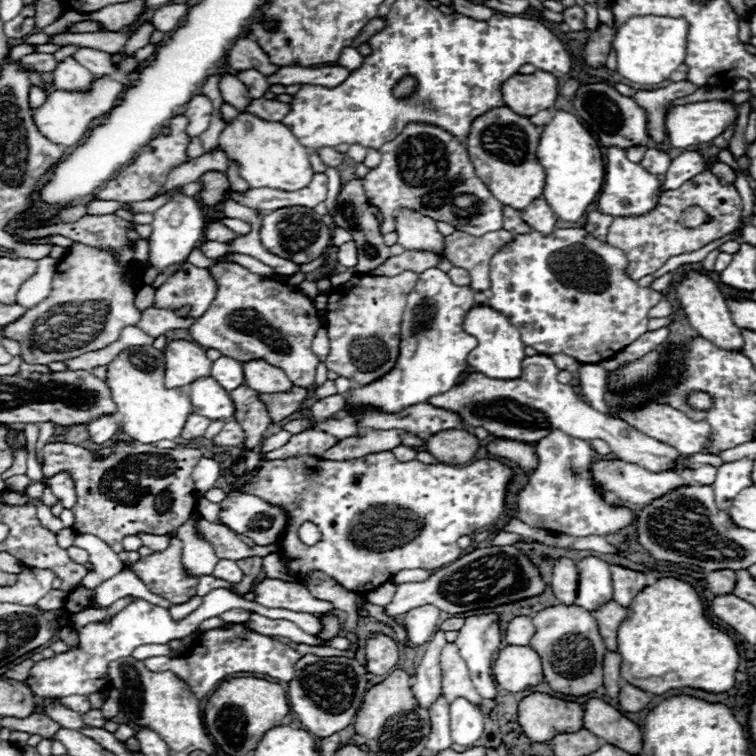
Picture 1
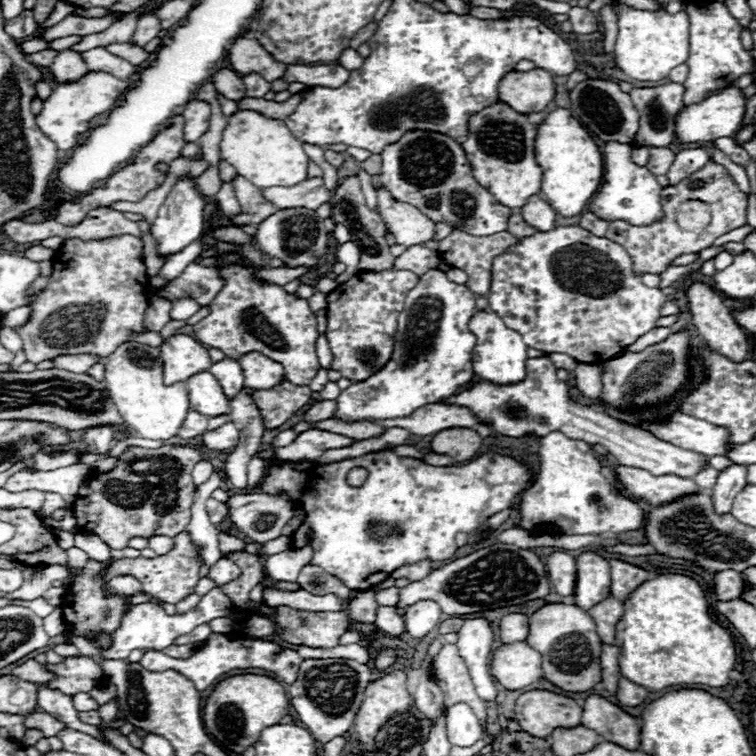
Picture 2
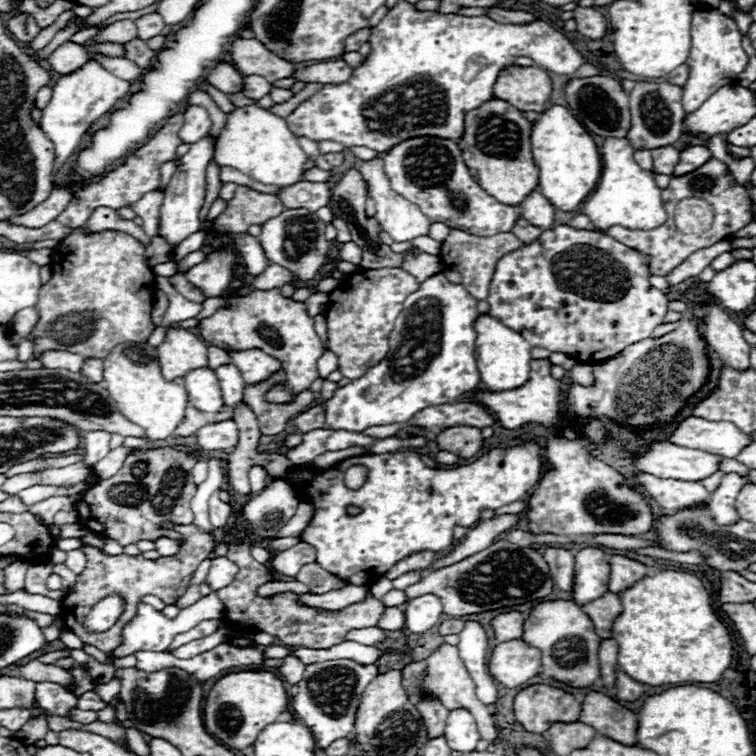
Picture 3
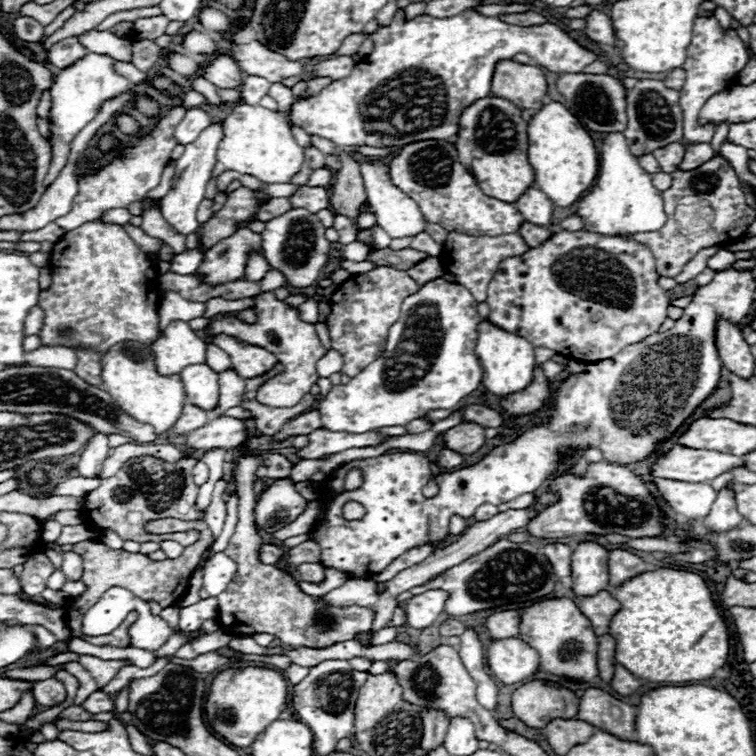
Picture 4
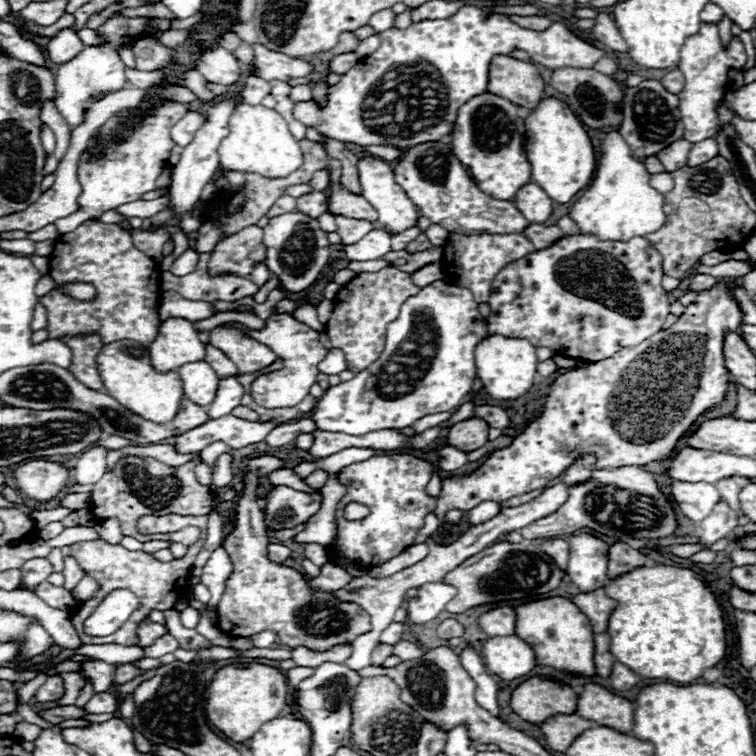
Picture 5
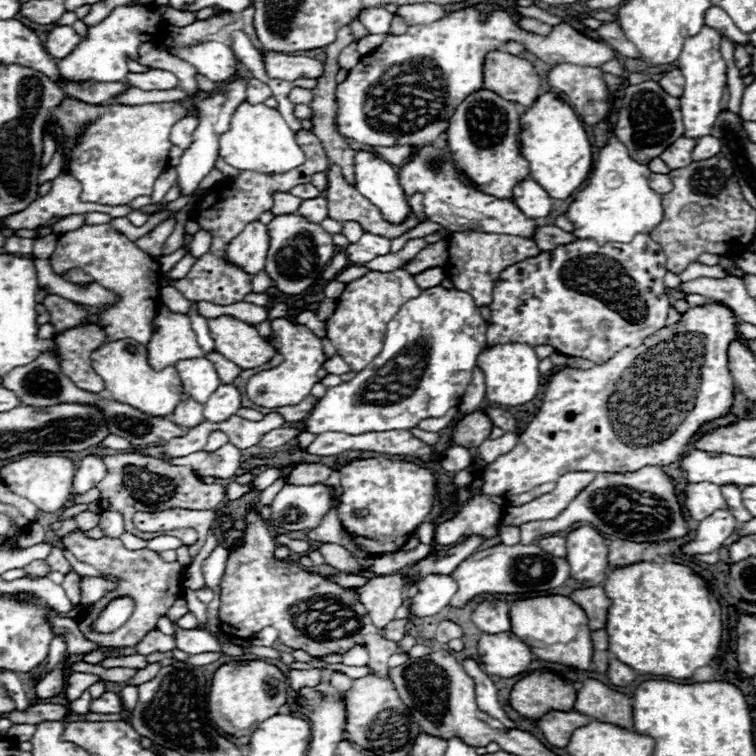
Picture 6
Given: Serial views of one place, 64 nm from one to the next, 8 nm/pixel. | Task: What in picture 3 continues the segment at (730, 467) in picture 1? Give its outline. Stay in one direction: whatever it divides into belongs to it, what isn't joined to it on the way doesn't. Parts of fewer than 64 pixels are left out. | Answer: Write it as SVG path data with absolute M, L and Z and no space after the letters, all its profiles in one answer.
M726 474L720 482L720 486L712 492L712 504L710 504L710 516L716 520L720 526L736 524L740 516L736 514L734 502L744 486L744 480L738 474Z

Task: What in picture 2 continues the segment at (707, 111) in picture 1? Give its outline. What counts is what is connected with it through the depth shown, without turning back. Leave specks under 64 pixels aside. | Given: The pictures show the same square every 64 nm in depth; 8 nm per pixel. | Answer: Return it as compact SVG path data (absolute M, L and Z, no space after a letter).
M728 86L718 94L706 98L692 108L682 108L680 116L676 118L676 140L678 142L712 142L722 136L734 134L742 126L742 118L746 112L746 98L740 88Z

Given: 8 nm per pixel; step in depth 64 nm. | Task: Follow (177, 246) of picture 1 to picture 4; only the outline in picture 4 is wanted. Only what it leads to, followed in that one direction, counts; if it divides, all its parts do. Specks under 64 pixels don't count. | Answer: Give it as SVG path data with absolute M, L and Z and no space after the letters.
M214 120L208 128L200 132L200 136L192 144L184 146L186 148L184 154L176 160L172 190L162 198L162 216L170 226L174 226L182 234L192 234L192 232L198 232L200 228L196 220L196 210L198 210L198 204L204 200L206 184L212 178L212 170L216 164L216 148L222 136L224 136L224 120Z

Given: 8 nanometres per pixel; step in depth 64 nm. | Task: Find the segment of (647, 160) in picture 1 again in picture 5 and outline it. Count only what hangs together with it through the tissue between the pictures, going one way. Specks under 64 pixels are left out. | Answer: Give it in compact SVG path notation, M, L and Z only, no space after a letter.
M680 138L680 140L676 140L676 144L670 144L668 148L664 148L664 152L658 152L656 158L664 164L666 172L674 172L674 170L686 166L690 148L692 148L692 142Z

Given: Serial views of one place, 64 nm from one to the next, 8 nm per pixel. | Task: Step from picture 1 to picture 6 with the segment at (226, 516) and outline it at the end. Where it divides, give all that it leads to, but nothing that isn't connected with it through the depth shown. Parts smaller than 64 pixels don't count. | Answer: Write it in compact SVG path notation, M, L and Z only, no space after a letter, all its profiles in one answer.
M286 484L272 500L272 520L282 532L312 530L330 512L334 488L326 484L292 486Z

